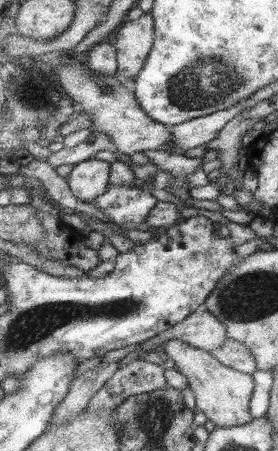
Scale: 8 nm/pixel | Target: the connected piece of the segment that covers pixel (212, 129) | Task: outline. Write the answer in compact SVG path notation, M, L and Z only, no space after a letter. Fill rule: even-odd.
M242 100L241 103L228 107L226 110L219 110L214 114L170 126L172 149L177 154L185 154L187 149L205 145L208 141L215 139L225 124L244 110L244 105L245 100Z

